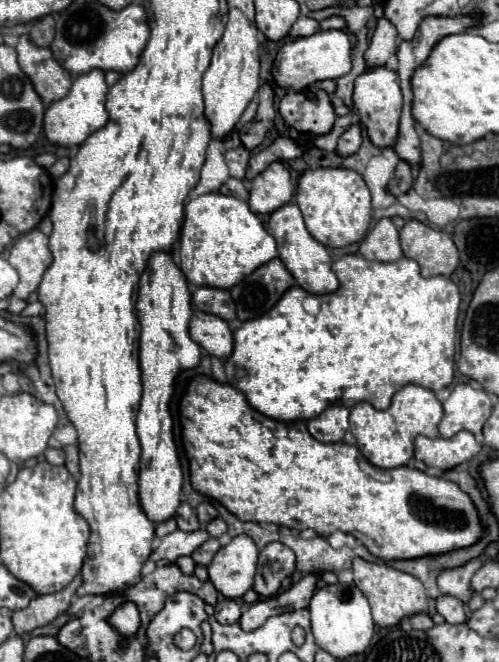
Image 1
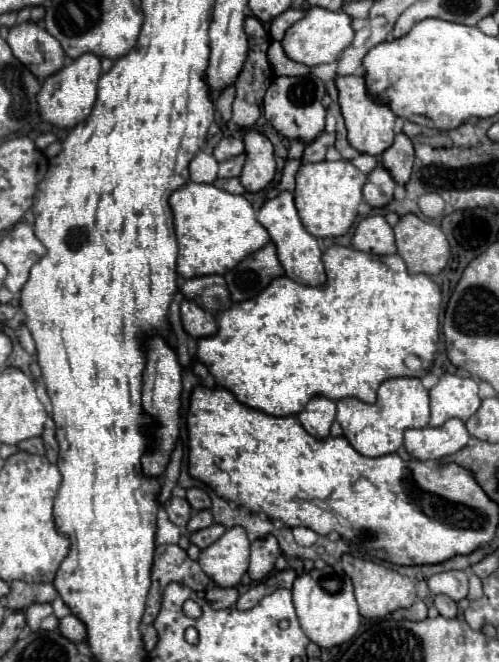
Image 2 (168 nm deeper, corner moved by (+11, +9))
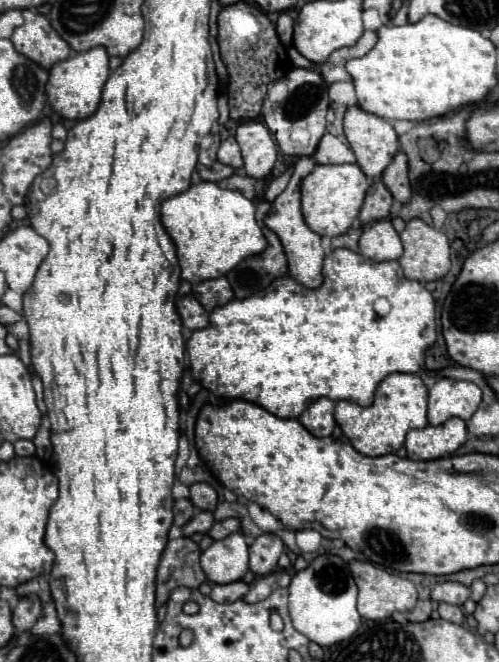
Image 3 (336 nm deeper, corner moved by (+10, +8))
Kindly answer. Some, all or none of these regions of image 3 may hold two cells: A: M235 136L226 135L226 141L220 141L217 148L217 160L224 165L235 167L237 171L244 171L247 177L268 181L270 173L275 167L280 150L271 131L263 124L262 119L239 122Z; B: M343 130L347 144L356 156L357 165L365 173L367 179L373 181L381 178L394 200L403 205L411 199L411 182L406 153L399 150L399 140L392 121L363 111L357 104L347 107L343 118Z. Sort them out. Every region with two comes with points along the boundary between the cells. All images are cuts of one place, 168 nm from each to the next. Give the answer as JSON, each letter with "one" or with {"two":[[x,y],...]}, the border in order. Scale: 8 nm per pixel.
{"A":{"two":[[235,136],[234,138],[240,149],[242,170]]},"B":{"two":[[399,150],[393,155],[382,171],[381,177]]}}

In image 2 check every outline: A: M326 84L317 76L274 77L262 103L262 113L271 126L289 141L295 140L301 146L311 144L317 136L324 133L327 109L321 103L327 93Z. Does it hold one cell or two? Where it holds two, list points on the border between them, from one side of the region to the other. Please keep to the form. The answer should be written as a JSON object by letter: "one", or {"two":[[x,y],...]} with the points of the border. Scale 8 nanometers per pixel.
{"A":"one"}

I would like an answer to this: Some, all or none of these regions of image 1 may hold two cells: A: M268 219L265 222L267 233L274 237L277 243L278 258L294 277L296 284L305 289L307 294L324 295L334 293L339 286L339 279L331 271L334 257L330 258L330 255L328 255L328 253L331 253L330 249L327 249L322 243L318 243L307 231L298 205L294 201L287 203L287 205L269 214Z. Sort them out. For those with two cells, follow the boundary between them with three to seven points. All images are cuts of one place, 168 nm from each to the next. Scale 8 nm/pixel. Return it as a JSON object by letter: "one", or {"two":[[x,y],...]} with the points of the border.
{"A":"one"}

